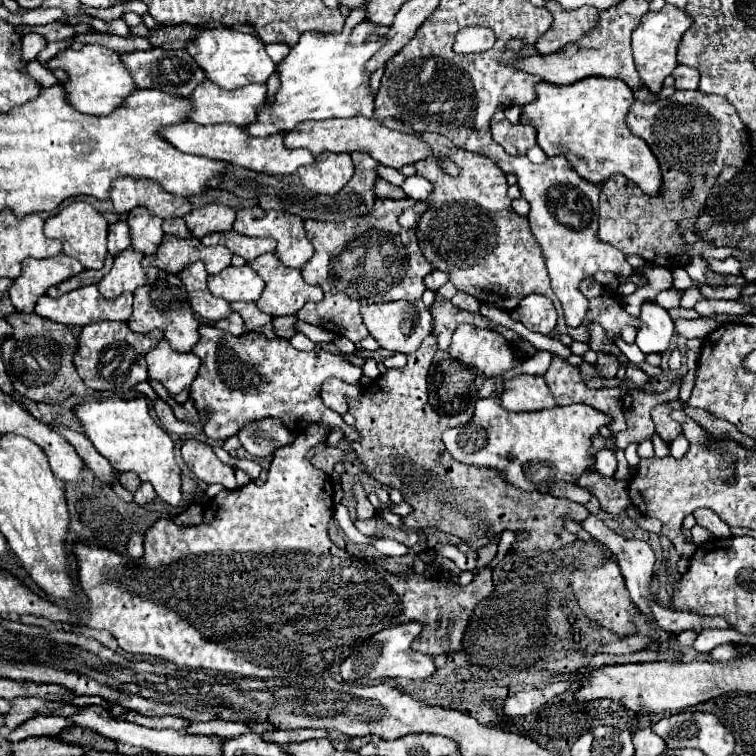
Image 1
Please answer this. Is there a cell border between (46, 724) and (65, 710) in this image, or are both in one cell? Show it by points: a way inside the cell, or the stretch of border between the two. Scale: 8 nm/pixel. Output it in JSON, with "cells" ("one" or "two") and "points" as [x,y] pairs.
{"cells":"two","points":[[10,731],[17,729],[26,721],[32,720],[32,717],[37,717],[40,715],[59,715],[68,718]]}

